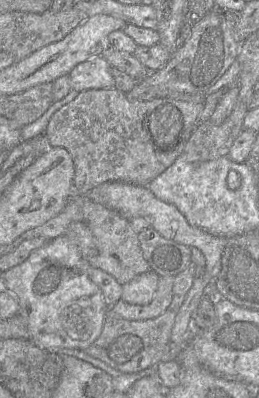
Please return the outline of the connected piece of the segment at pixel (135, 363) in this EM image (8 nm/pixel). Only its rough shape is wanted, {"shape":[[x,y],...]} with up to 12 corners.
{"shape":[[195,264],[174,278],[172,301],[153,319],[109,308],[85,352],[122,373],[162,361]]}

